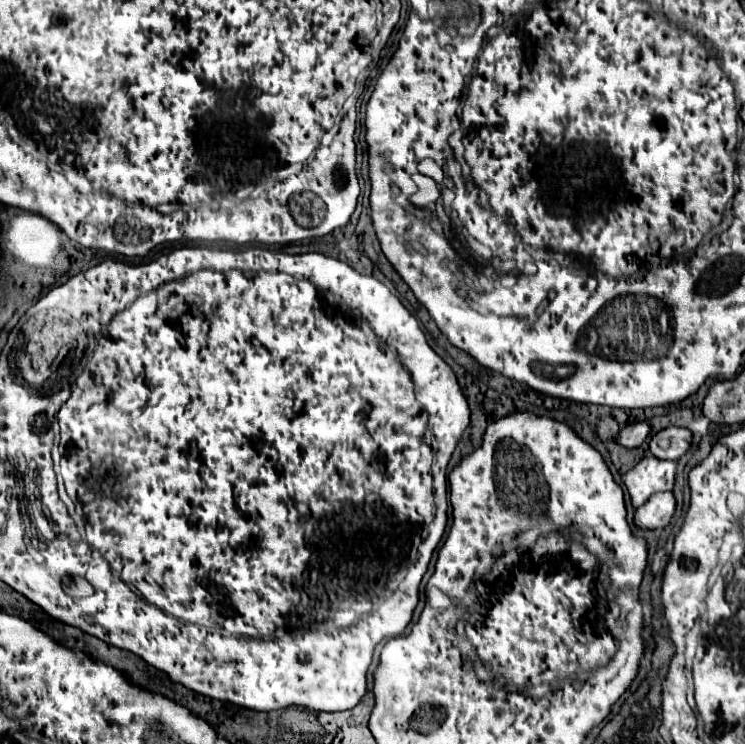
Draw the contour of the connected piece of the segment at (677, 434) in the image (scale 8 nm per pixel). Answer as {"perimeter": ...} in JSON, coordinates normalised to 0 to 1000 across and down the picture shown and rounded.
{"perimeter":[[[895,574],[877,585],[871,595],[874,612],[882,612],[885,617],[911,620],[930,598],[930,582],[917,574]]]}

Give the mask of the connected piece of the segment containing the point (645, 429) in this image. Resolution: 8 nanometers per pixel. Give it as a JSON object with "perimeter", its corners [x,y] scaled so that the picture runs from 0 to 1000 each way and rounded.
{"perimeter":[[[858,566],[858,569],[842,571],[842,574],[831,582],[828,593],[831,593],[836,601],[858,601],[858,598],[871,587],[871,582],[874,582],[874,571],[871,571],[868,566]]]}

